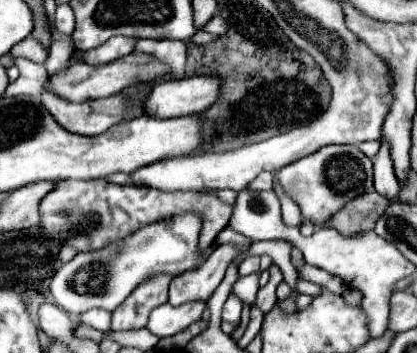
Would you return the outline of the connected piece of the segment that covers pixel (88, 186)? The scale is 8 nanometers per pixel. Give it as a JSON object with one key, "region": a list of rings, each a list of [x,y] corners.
{"region":[[[101,179],[93,181],[61,181],[43,201],[41,201],[41,227],[59,245],[71,245],[77,251],[101,249],[103,245],[117,241],[131,231],[153,223],[155,219],[169,219],[183,211],[197,211],[203,217],[203,229],[199,237],[199,249],[207,249],[217,233],[227,227],[233,209],[219,201],[217,195],[203,195],[197,191],[155,191],[153,187],[135,185],[111,185]]]}

